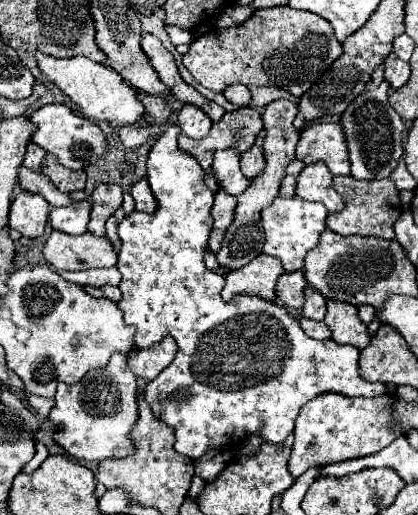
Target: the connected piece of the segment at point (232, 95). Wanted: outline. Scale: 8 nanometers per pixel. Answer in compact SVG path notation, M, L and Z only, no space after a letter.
M231 85L231 87L227 87L223 91L223 95L227 97L227 101L231 101L231 103L235 103L239 107L249 105L249 99L251 99L251 93L249 93L249 89L245 85Z

